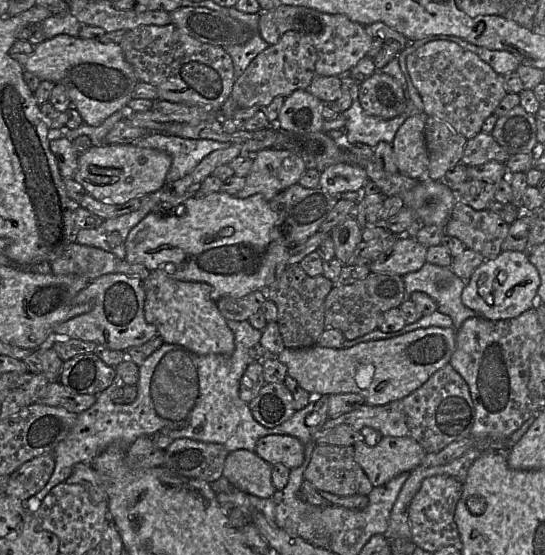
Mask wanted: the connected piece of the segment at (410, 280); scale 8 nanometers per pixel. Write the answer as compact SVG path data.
M426 262L418 271L402 276L406 299L413 292L422 292L437 304L437 311L448 315L453 328L458 330L463 322L477 314L461 301L466 282L457 277L450 267L443 267Z

